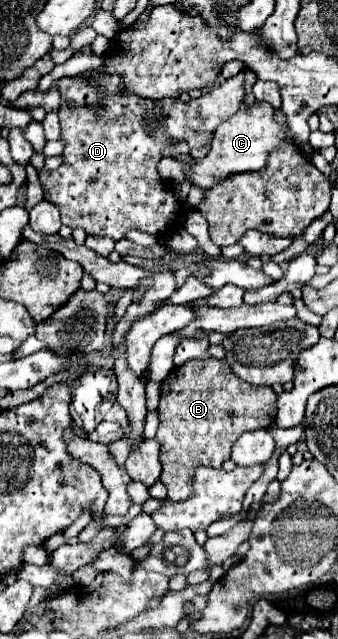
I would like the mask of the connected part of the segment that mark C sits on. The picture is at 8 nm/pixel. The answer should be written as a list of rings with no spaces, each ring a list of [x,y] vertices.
[[[257,101],[253,107],[247,107],[243,103],[239,113],[235,113],[231,119],[227,119],[223,125],[219,125],[215,129],[213,141],[209,145],[211,147],[209,153],[201,161],[195,161],[185,169],[185,179],[193,187],[209,189],[209,187],[213,187],[213,183],[225,179],[229,173],[257,171],[257,169],[265,167],[269,149],[273,149],[273,145],[279,145],[281,141],[291,141],[291,135],[289,135],[289,129],[283,129],[281,125],[277,125],[273,121],[271,105]]]

